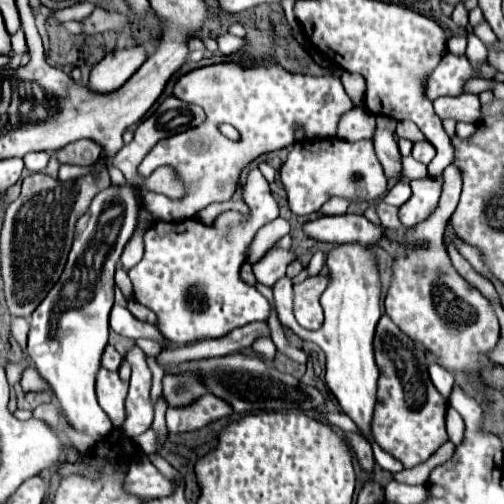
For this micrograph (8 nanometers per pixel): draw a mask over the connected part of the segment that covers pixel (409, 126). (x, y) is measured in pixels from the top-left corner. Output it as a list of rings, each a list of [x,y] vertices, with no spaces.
[[[399,121],[399,123],[397,123],[397,137],[409,139],[411,143],[425,141],[425,135],[423,135],[411,121]]]

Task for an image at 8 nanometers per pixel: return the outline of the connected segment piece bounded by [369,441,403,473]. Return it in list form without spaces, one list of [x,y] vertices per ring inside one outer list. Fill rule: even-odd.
[[[369,442],[373,449],[374,459],[378,465],[390,473],[397,473],[403,470],[403,465],[400,461],[397,461],[394,457],[383,451],[376,442]]]

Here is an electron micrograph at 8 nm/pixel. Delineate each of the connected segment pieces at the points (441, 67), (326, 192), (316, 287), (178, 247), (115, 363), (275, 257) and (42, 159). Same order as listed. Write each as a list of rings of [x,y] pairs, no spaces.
[[[447,53],[441,63],[435,67],[435,71],[427,77],[423,93],[429,101],[435,101],[437,97],[443,95],[451,95],[457,97],[461,93],[465,93],[463,85],[469,79],[491,79],[497,75],[497,69],[485,61],[477,67],[471,67],[471,61],[465,55],[455,55],[455,53]]]
[[[339,137],[299,141],[291,147],[287,161],[279,169],[279,177],[287,191],[289,209],[295,215],[311,215],[331,197],[345,197],[357,203],[375,201],[387,193],[387,177],[371,141],[349,143]]]
[[[317,275],[317,277],[309,277],[303,283],[295,285],[295,319],[301,327],[317,331],[323,325],[323,309],[319,305],[319,297],[321,293],[327,289],[329,285],[329,275]]]
[[[259,169],[249,171],[243,185],[243,201],[250,209],[248,217],[236,211],[228,211],[219,215],[213,225],[205,225],[199,219],[185,219],[179,223],[157,221],[145,233],[145,255],[133,269],[129,269],[129,277],[133,281],[135,301],[149,307],[157,315],[157,329],[171,347],[189,345],[201,339],[217,339],[247,323],[269,319],[271,303],[255,287],[247,285],[239,275],[241,265],[249,259],[249,245],[255,233],[279,217],[279,207],[269,191],[267,179]]]
[[[107,345],[105,353],[103,353],[103,359],[101,359],[101,365],[105,369],[109,369],[109,371],[119,371],[119,367],[121,367],[121,355],[111,345]]]
[[[271,249],[271,251],[265,253],[265,257],[261,261],[257,261],[253,265],[253,273],[255,273],[259,283],[263,283],[267,287],[273,287],[277,283],[277,279],[285,277],[285,269],[293,259],[295,259],[293,251]]]
[[[41,151],[41,153],[29,153],[29,155],[25,155],[25,157],[23,157],[25,167],[27,167],[29,171],[33,171],[33,173],[43,171],[43,169],[47,167],[49,159],[51,159],[51,155],[49,155],[47,151]]]

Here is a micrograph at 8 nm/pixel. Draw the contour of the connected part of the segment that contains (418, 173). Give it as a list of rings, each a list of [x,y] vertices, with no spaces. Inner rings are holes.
[[[411,157],[403,159],[403,179],[405,181],[413,181],[413,179],[419,179],[423,177],[423,165],[413,161]]]

